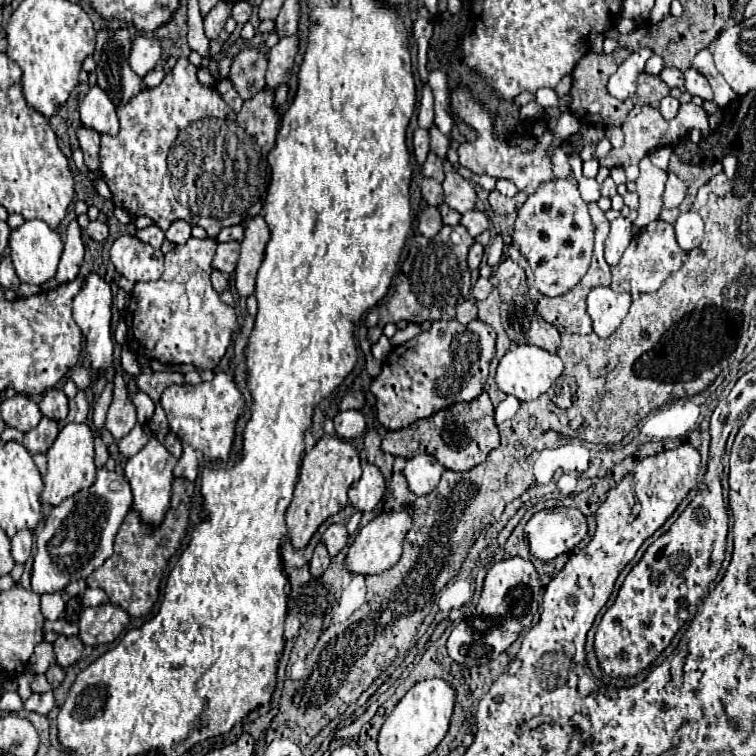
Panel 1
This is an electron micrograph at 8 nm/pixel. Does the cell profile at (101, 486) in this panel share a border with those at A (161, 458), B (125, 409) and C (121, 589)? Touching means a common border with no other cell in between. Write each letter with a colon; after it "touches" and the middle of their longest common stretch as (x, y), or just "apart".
A: touches (132, 495)
B: apart
C: touches (113, 545)

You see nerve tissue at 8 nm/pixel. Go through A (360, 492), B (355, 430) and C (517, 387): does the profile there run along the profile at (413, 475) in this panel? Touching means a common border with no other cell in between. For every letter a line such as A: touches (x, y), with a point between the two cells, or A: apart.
A: apart
B: apart
C: apart

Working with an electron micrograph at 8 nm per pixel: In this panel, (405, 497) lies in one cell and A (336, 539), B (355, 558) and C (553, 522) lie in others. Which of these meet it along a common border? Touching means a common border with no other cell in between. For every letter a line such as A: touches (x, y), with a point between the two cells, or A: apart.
A: apart
B: touches (398, 508)
C: apart

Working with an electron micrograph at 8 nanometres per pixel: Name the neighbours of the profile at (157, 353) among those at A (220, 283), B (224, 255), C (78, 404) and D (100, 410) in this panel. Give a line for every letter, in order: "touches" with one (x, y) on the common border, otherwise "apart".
A: touches (211, 283)
B: touches (213, 256)
C: apart
D: apart

